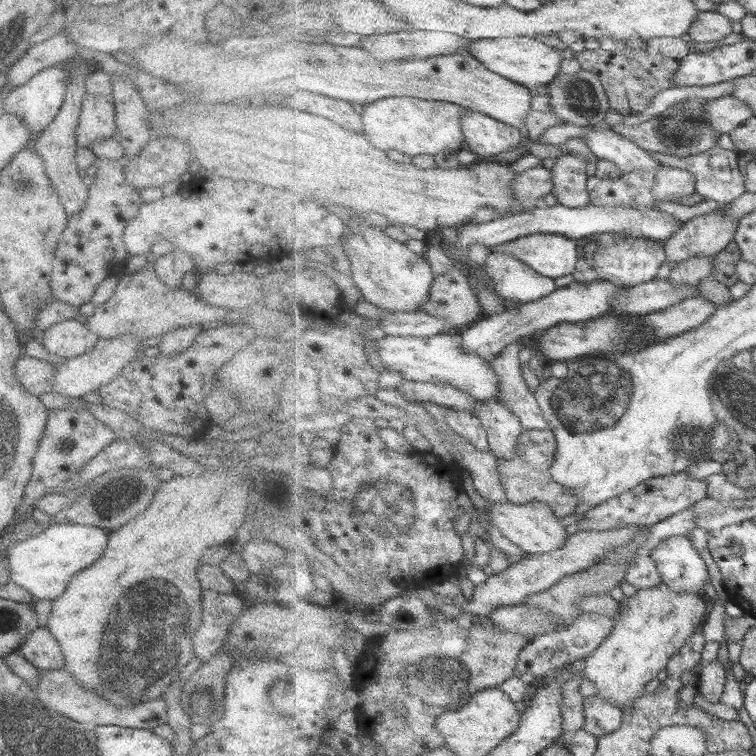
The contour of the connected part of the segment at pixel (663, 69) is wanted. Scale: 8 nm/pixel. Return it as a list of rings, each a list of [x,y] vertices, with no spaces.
[[[622,46],[616,51],[603,50],[601,47],[593,50],[588,49],[578,55],[576,54],[576,60],[580,62],[583,69],[595,72],[600,76],[604,86],[606,86],[611,106],[624,116],[643,113],[648,107],[652,106],[660,92],[676,86],[676,73],[680,72],[681,67],[681,61],[678,59],[656,53],[651,54],[648,50],[644,52],[644,50],[623,48]]]

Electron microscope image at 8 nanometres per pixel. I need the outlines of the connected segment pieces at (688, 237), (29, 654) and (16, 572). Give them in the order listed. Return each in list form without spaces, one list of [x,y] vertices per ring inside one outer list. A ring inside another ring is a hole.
[[[720,206],[705,216],[695,217],[666,242],[668,248],[667,261],[675,267],[678,264],[682,264],[682,262],[688,262],[690,258],[698,258],[698,256],[717,256],[726,249],[728,245],[735,241],[739,226],[740,221],[736,223],[723,206]]]
[[[38,627],[28,634],[19,654],[38,670],[63,670],[65,657],[47,627]]]
[[[52,523],[44,531],[30,535],[12,548],[7,556],[10,562],[10,580],[25,588],[39,600],[54,600],[58,598],[68,586],[70,579],[76,573],[93,565],[106,548],[108,542],[106,529],[97,526],[84,526],[72,523]]]

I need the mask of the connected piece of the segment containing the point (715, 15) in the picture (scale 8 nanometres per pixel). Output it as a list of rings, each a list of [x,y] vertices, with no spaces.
[[[702,11],[689,34],[695,42],[717,42],[734,32],[734,21],[719,11]]]

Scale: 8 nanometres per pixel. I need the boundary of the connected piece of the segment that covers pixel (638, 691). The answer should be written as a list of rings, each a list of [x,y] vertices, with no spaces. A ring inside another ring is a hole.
[[[662,582],[656,588],[638,589],[634,596],[626,598],[621,604],[614,633],[593,656],[584,661],[585,677],[595,685],[596,695],[599,698],[611,701],[625,710],[643,697],[648,684],[654,678],[658,679],[662,670],[669,668],[670,662],[684,649],[684,646],[687,646],[691,637],[701,630],[708,615],[708,602],[702,592],[682,594],[680,590],[672,590],[666,582]]]

